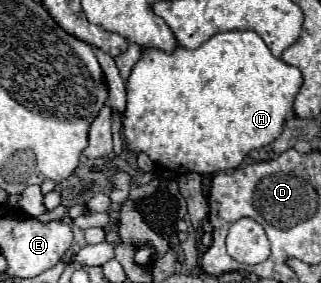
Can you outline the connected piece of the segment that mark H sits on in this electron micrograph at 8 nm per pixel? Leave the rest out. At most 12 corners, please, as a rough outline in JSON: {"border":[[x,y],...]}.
{"border":[[259,34],[145,50],[123,136],[173,172],[237,168],[303,84]]}

